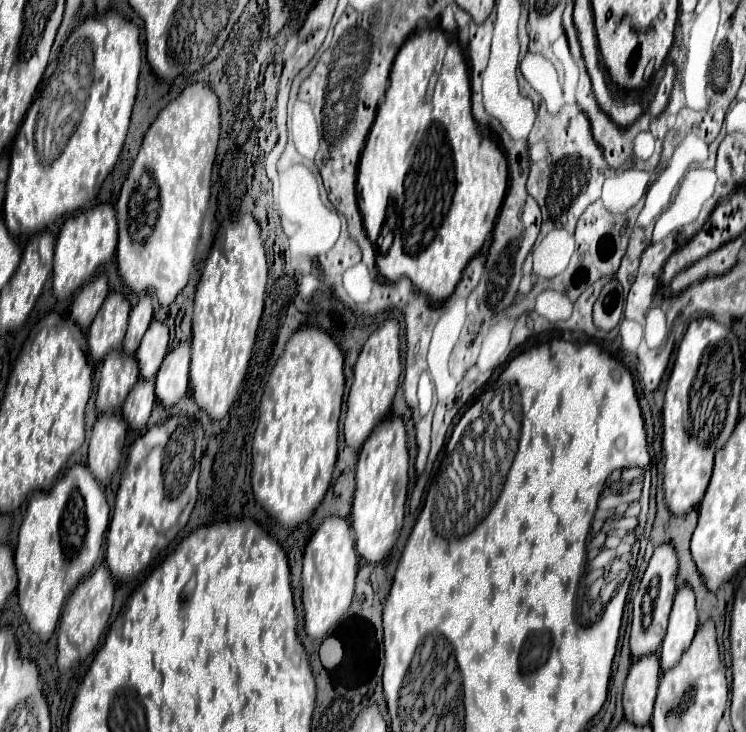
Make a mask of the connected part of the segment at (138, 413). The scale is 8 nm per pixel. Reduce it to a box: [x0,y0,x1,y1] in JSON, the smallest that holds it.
[123,379,157,429]

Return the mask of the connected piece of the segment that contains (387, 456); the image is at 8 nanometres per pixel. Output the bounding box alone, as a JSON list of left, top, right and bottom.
[351,417,407,561]

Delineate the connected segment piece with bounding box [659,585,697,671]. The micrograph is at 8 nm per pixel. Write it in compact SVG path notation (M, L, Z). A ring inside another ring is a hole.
M681 585L675 595L675 603L673 603L671 619L669 619L669 629L667 629L667 635L661 645L659 659L661 659L663 671L677 665L677 659L681 659L685 649L689 649L689 645L695 637L695 631L697 631L695 595L689 585Z

